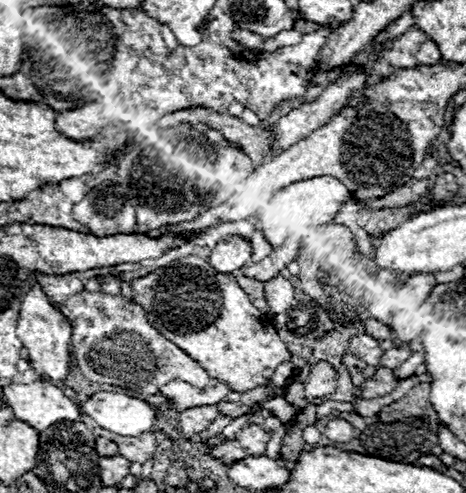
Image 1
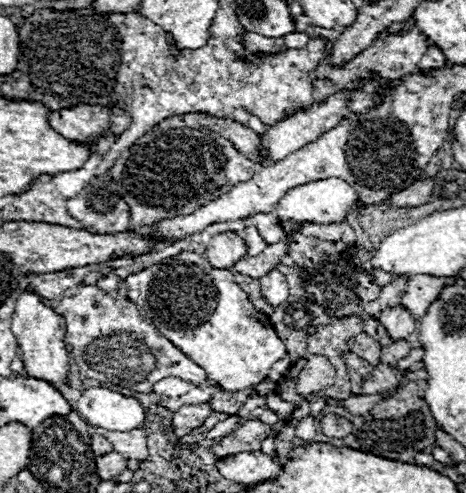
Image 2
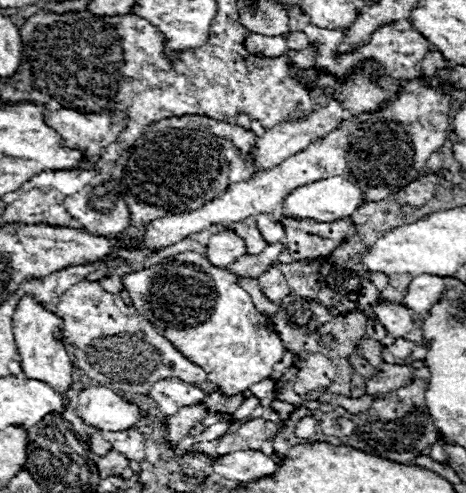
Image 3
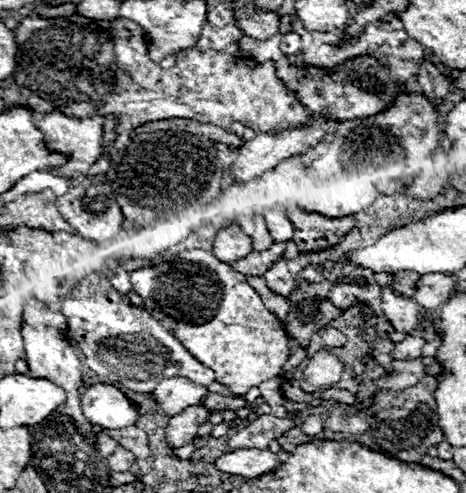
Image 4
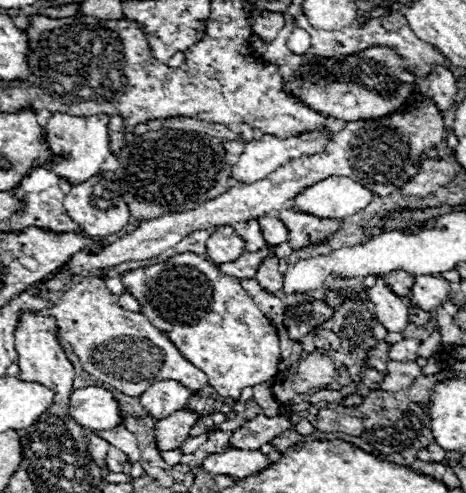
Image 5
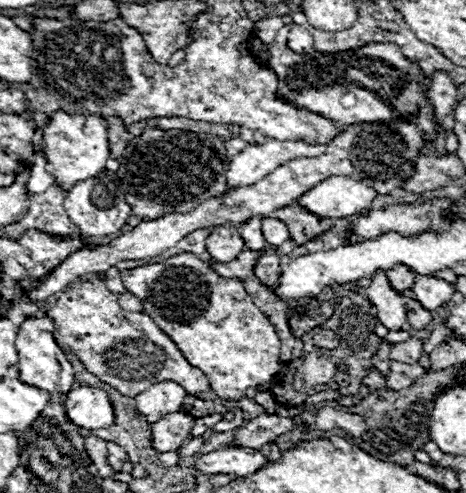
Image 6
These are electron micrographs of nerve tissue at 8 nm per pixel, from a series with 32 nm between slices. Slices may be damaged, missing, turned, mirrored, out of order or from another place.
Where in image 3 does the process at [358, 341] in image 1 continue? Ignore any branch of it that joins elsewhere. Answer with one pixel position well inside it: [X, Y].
[369, 349]

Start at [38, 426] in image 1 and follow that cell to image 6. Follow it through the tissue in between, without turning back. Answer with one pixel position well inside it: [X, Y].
[4, 404]

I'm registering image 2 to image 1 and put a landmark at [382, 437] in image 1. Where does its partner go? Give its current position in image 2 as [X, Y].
[378, 434]

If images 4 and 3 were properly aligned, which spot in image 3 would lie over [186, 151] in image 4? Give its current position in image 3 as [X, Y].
[194, 149]

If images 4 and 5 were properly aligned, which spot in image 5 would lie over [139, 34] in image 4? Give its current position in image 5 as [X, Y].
[147, 32]

